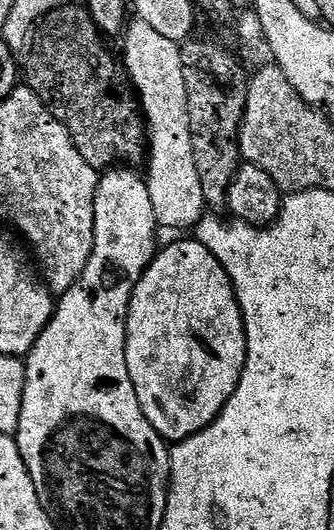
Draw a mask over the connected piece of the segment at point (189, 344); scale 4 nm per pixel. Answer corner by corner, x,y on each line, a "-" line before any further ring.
189,239
189,241
176,241
157,252
156,257
148,264
140,282
132,289
132,298
128,300
128,334
126,335
126,367
130,371
130,383
134,383
134,391
138,395
138,403
146,415
146,419
158,431
161,437
169,443
184,441
190,435
202,431
214,419
220,415
222,407
234,395
236,388
240,386
240,376
244,370
244,364
248,358
248,340
244,330
244,316
240,310
240,304
236,298
234,287
218,259
200,241

